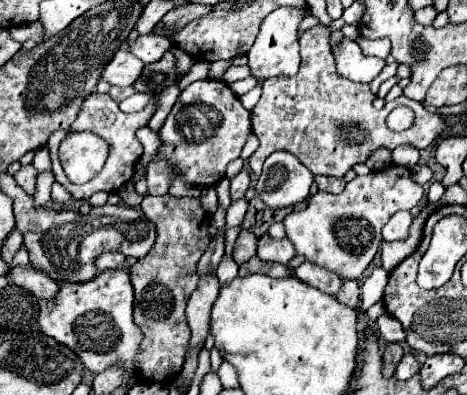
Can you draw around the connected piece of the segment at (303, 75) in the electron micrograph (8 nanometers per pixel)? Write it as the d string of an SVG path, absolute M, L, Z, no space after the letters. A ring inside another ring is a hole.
M319 23L313 29L307 29L299 37L299 43L303 47L299 73L295 77L265 79L261 83L261 99L251 109L253 133L259 139L257 151L247 161L253 177L261 175L261 165L273 151L293 153L313 175L343 177L355 163L363 163L377 147L395 149L397 145L407 143L417 149L425 149L443 133L443 117L429 113L423 103L411 101L407 97L399 97L377 111L373 107L375 93L367 83L349 81L335 71L329 31L325 25ZM397 105L407 105L415 113L413 125L405 131L391 131L385 123L387 115Z

